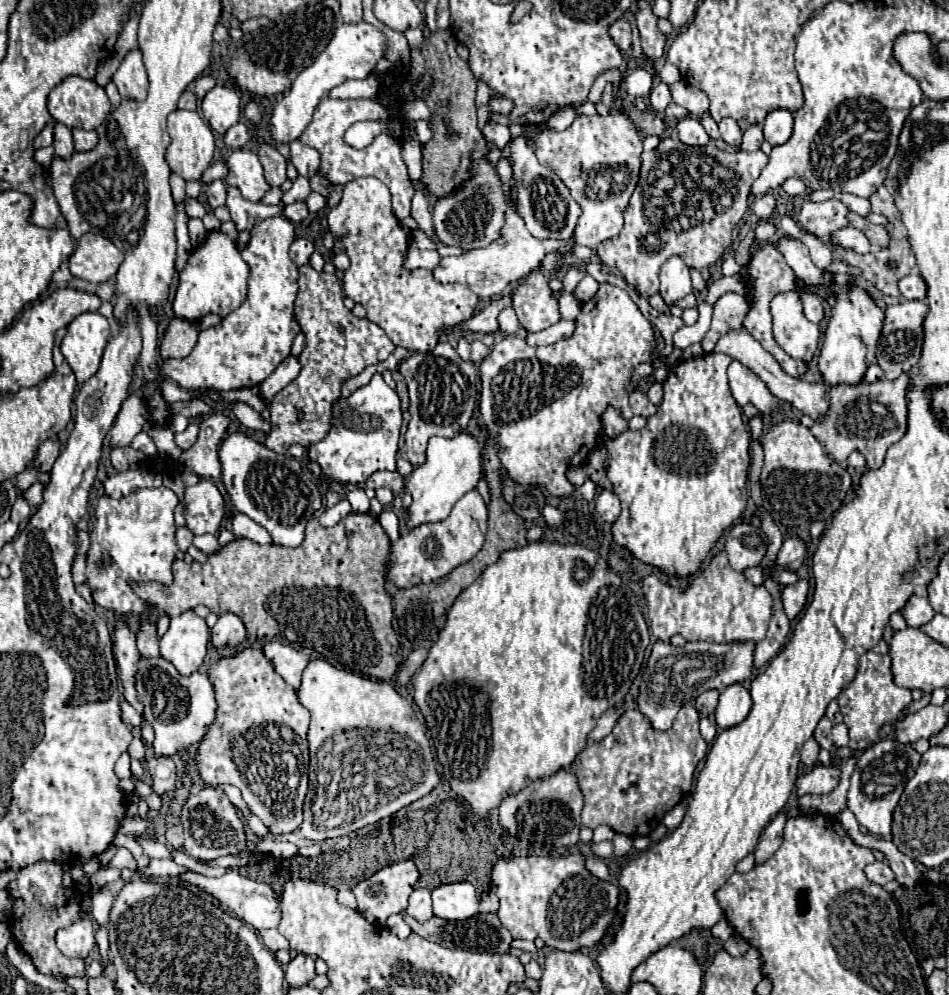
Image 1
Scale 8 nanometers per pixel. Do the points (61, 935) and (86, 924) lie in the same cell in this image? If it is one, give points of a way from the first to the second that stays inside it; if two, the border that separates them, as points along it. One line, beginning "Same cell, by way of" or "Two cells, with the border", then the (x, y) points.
Same cell, by way of (77, 933)

